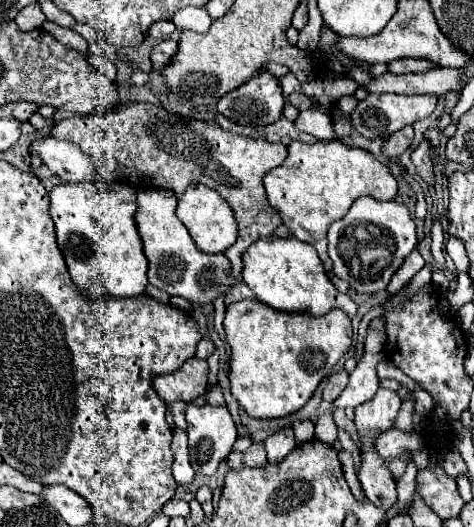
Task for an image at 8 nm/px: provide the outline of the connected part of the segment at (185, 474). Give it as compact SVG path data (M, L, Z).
M174 429L174 441L172 441L172 451L174 451L174 479L178 485L190 483L194 479L194 469L190 465L188 457L188 445L186 445L186 431L184 429Z

